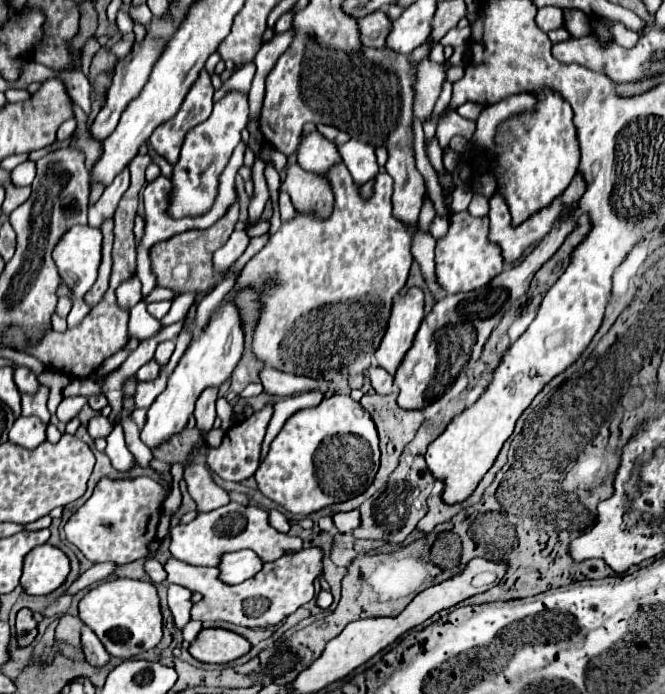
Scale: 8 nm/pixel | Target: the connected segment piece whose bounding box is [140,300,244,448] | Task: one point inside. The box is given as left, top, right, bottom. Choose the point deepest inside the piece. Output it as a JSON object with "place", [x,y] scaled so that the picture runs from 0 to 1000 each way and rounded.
{"place":[322,507]}

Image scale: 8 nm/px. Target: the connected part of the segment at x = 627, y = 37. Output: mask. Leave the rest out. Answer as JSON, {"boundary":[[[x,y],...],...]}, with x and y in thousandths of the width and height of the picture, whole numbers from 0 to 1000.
{"boundary":[[[923,32],[923,58],[935,69],[950,69],[962,58],[962,49],[956,49],[950,43],[941,43],[938,35],[932,35],[932,32]]]}

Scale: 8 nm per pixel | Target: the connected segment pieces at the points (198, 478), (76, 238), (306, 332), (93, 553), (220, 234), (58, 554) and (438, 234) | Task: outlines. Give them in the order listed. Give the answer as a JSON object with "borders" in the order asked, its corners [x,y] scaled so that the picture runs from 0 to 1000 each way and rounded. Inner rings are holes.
{"borders":[[[[307,669],[280,671],[277,695],[280,695],[283,712],[289,715],[289,720],[298,729],[298,738],[319,738],[346,723],[343,709],[322,697],[322,692]]],[[[111,326],[111,329],[99,331],[99,337],[93,337],[93,349],[87,349],[81,354],[81,363],[78,363],[81,380],[87,383],[87,395],[90,395],[93,406],[108,419],[108,427],[105,427],[108,447],[99,455],[102,470],[114,470],[135,450],[135,441],[126,435],[126,424],[144,406],[150,363],[153,363],[153,337],[147,329],[135,329],[135,326]]],[[[508,233],[484,254],[493,259],[502,277],[499,308],[493,314],[478,314],[469,305],[445,305],[439,317],[424,320],[421,331],[370,380],[364,398],[358,401],[355,418],[367,415],[370,409],[409,409],[397,421],[397,450],[379,493],[382,510],[397,519],[397,524],[436,539],[499,550],[514,533],[523,536],[526,524],[529,536],[535,539],[547,536],[556,527],[556,516],[562,513],[562,504],[568,504],[568,493],[580,476],[589,432],[614,401],[620,380],[617,346],[626,326],[614,329],[592,317],[586,291],[589,256],[583,251],[562,254],[556,285],[541,282],[541,268],[532,265],[517,233]]],[[[223,686],[202,692],[153,689],[135,720],[99,755],[99,775],[135,810],[195,813],[223,798],[223,784],[235,778],[235,761],[244,741],[250,703]]],[[[352,294],[340,311],[334,311],[322,326],[310,329],[310,331],[286,331],[277,337],[268,337],[250,349],[241,349],[238,354],[232,354],[232,360],[226,363],[229,372],[229,383],[232,383],[232,395],[238,398],[238,412],[250,412],[265,418],[268,424],[274,421],[301,421],[295,435],[301,435],[313,418],[313,412],[322,412],[325,401],[319,395],[319,366],[340,352],[340,346],[346,343],[352,323],[358,317],[358,294]],[[262,389],[280,389],[277,401],[265,401]]],[[[69,781],[39,798],[30,844],[39,856],[66,859],[81,853],[99,836],[102,824],[102,801],[90,790]]],[[[656,308],[656,314],[653,314],[650,323],[647,323],[647,337],[650,337],[653,343],[665,343],[671,334],[674,334],[674,317]]]]}

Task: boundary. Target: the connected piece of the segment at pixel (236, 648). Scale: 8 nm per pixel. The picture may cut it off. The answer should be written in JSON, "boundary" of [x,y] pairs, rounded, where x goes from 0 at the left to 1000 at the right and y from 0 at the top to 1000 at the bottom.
{"boundary":[[[304,905],[283,937],[301,954],[337,957],[367,945],[376,937],[376,925],[340,905]]]}

